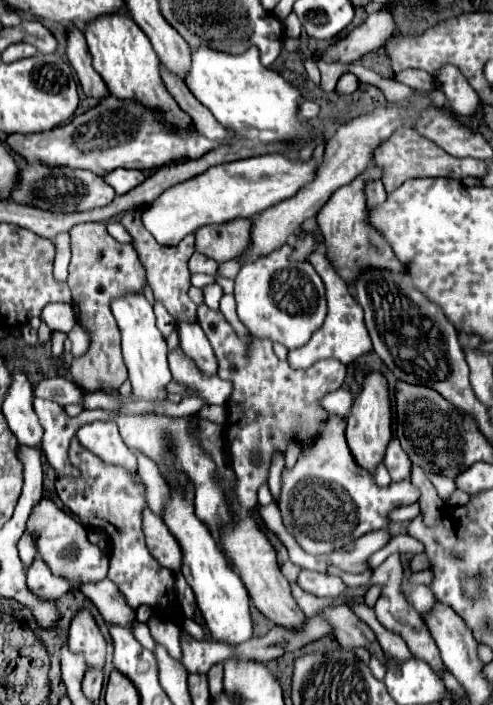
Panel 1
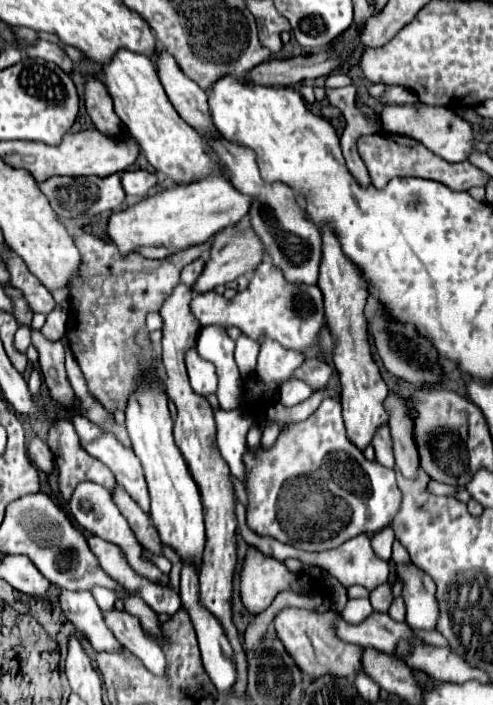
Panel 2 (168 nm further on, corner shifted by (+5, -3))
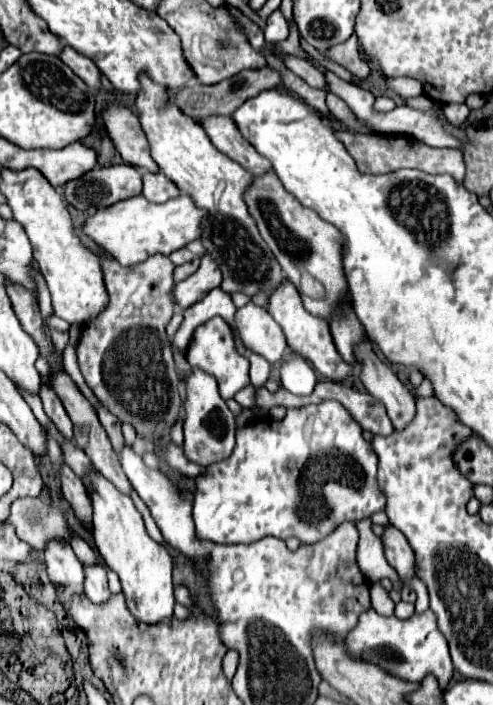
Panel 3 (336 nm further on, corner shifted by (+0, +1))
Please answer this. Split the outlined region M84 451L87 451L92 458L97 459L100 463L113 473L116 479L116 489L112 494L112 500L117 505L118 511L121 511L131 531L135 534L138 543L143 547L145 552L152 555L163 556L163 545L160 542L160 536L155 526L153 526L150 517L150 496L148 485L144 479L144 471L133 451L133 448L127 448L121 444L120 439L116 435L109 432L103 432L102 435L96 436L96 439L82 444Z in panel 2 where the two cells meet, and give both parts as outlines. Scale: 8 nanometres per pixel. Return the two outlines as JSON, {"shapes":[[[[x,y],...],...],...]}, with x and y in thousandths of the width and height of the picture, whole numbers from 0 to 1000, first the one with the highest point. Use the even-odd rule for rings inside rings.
{"shapes":[[[[209,613],[166,633],[187,650],[213,658],[229,671],[235,685],[258,696],[294,728],[304,729],[300,688],[292,679],[286,655],[270,635],[258,635],[235,617],[221,613]]],[[[241,687],[235,688],[233,698],[227,701],[227,709],[258,738],[258,743],[290,780],[300,786],[331,789],[331,773],[304,729],[294,728]]]]}

